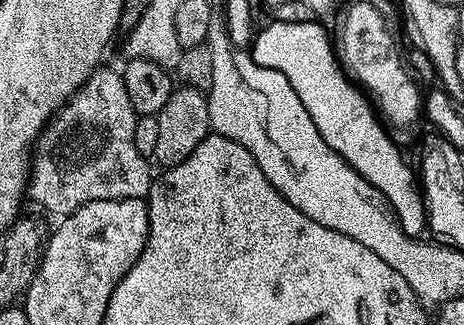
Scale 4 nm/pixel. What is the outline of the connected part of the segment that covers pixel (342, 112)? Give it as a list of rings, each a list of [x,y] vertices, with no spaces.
[[[292,21],[289,27],[273,27],[261,37],[257,59],[265,65],[279,67],[289,75],[293,89],[297,89],[297,93],[301,93],[301,101],[305,101],[300,112],[304,120],[306,117],[313,124],[312,132],[323,139],[326,149],[333,150],[343,163],[350,165],[364,179],[366,186],[384,202],[408,237],[420,238],[427,229],[426,203],[414,170],[412,173],[408,163],[401,158],[396,143],[388,137],[386,126],[379,120],[366,94],[349,80],[342,69],[328,32],[321,36],[321,45],[325,49],[317,55],[307,45],[293,45]]]

